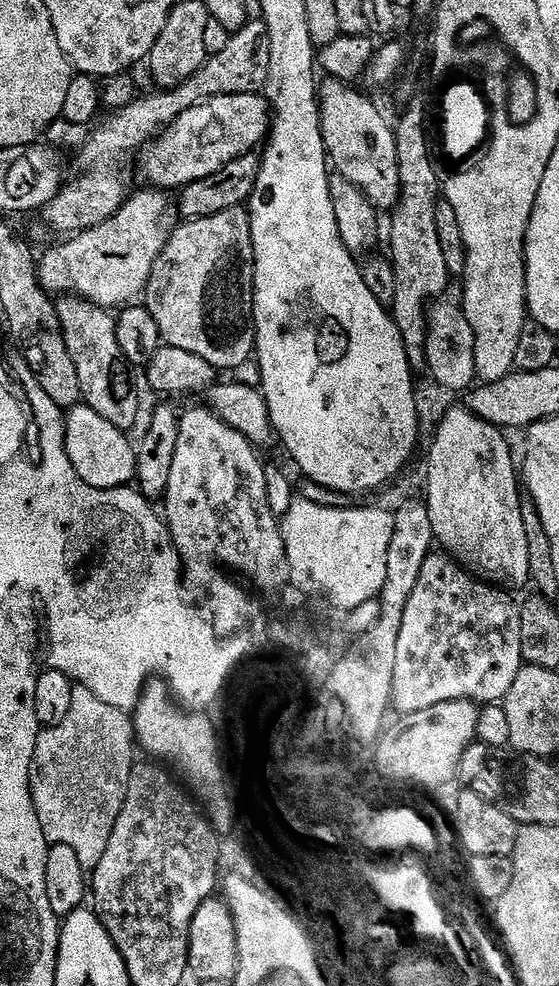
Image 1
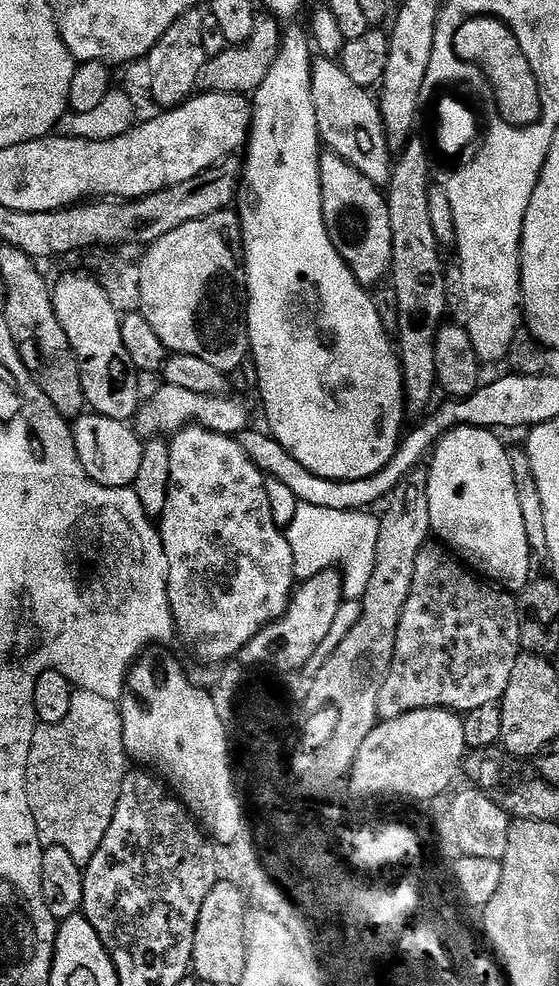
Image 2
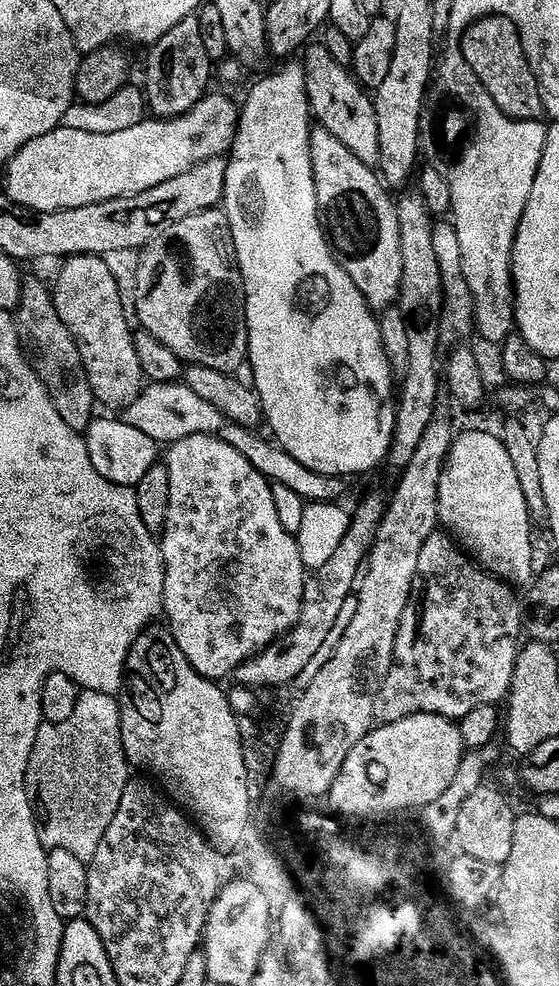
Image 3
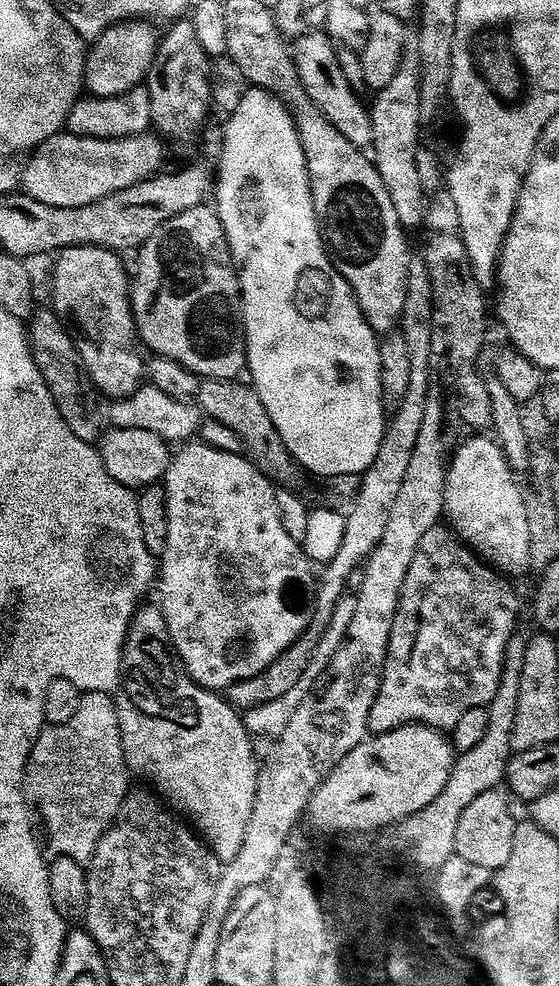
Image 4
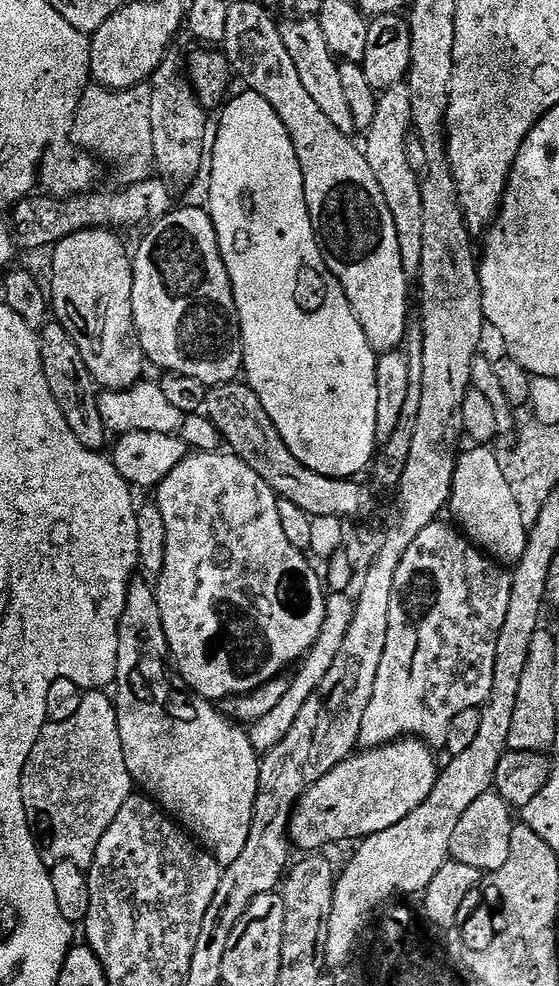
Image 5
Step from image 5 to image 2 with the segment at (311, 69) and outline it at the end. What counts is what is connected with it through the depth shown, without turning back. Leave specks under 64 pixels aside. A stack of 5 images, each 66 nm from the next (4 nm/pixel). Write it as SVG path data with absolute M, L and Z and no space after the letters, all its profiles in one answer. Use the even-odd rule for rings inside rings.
M332 58L313 59L312 93L323 147L337 152L354 166L354 170L366 174L370 182L377 186L387 185L394 167L394 152L388 146L377 97L369 89L358 86L358 82L350 82L350 74L346 74L346 70Z

